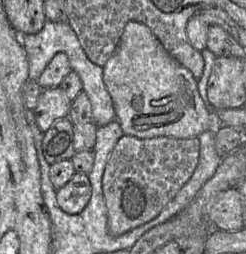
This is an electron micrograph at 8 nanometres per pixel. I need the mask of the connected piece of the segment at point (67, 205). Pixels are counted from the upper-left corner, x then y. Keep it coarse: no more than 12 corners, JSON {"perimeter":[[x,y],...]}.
{"perimeter":[[76,172],[56,192],[59,207],[78,214],[92,195],[87,174]]}

